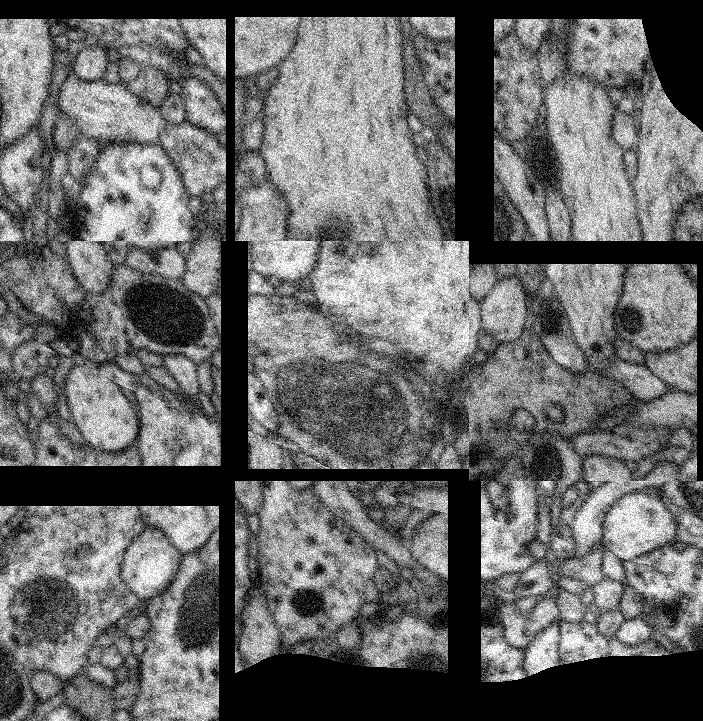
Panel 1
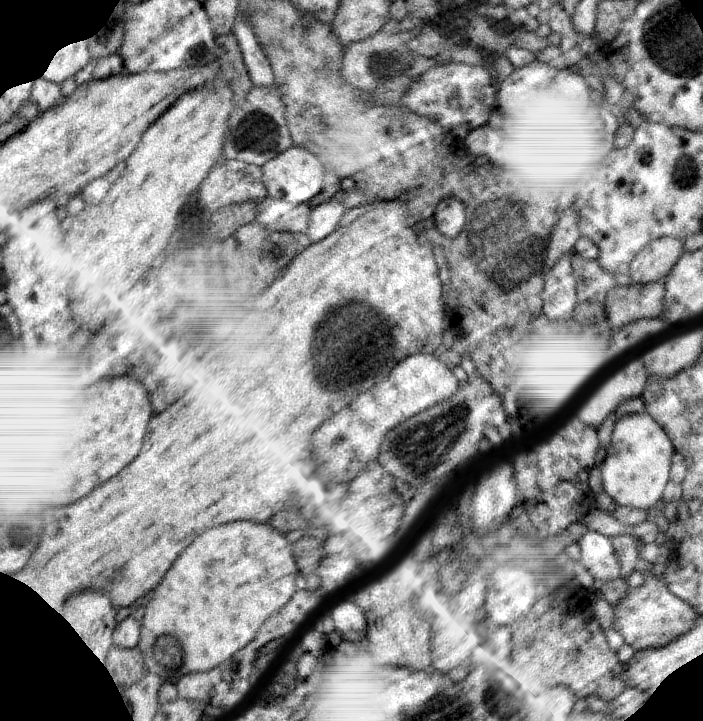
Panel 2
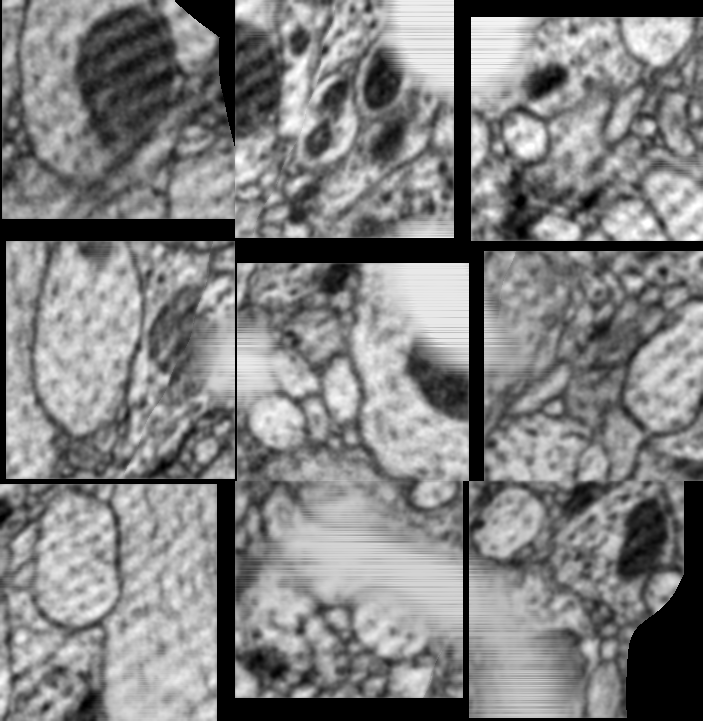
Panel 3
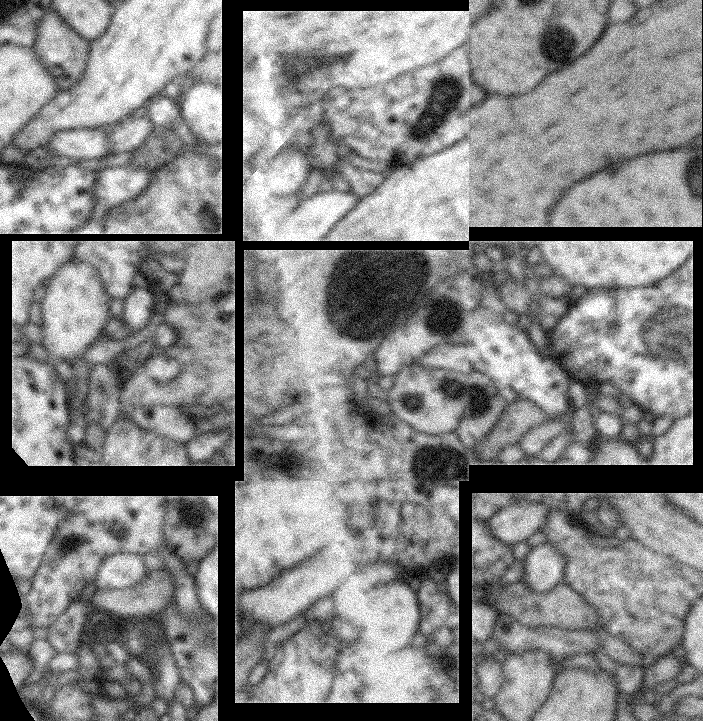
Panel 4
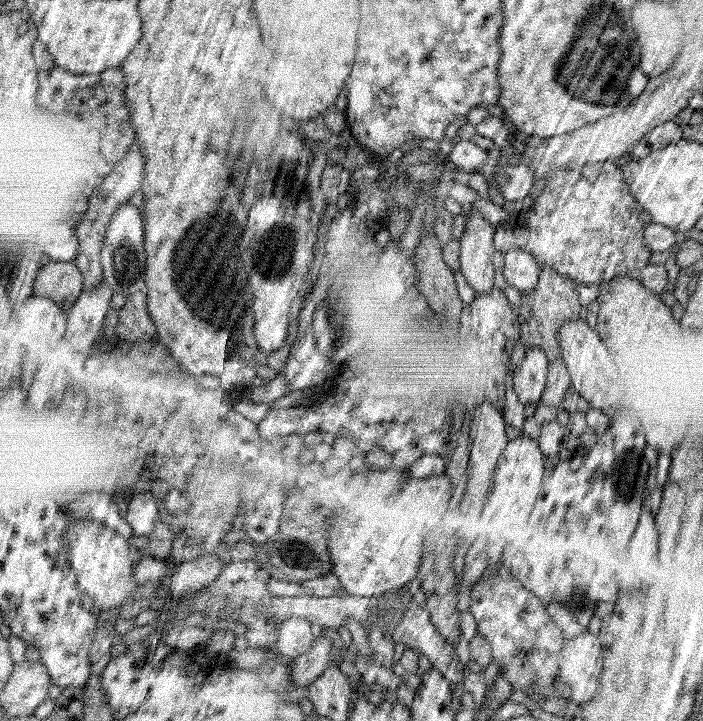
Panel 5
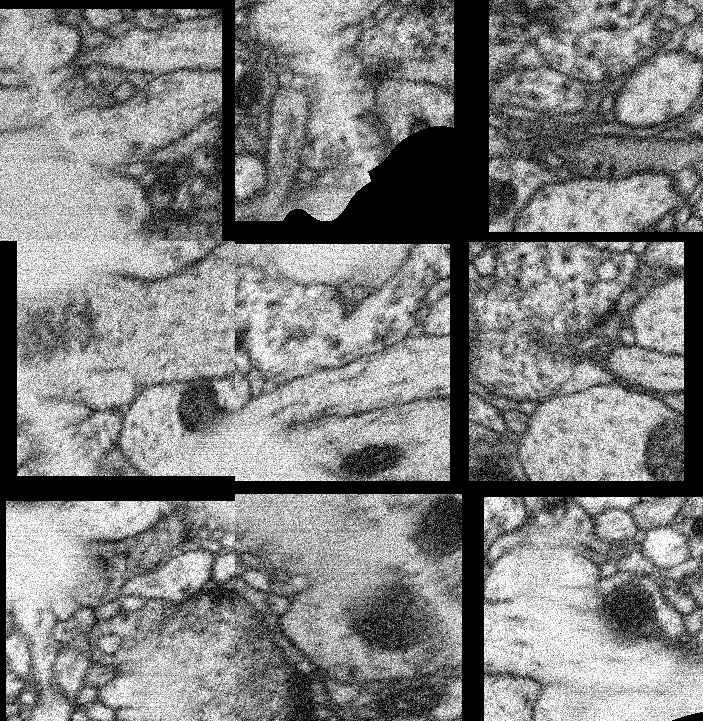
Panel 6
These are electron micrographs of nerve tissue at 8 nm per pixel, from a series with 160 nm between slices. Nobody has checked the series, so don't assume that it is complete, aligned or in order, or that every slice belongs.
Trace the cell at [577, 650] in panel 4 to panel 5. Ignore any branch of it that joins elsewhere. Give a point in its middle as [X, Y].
[558, 377]

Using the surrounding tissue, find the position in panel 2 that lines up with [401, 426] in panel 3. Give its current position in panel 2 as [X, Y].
[354, 253]

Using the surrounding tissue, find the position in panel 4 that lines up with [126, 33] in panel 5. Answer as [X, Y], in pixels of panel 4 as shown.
[521, 80]

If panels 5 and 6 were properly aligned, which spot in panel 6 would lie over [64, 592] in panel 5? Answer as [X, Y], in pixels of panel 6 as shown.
[276, 292]

